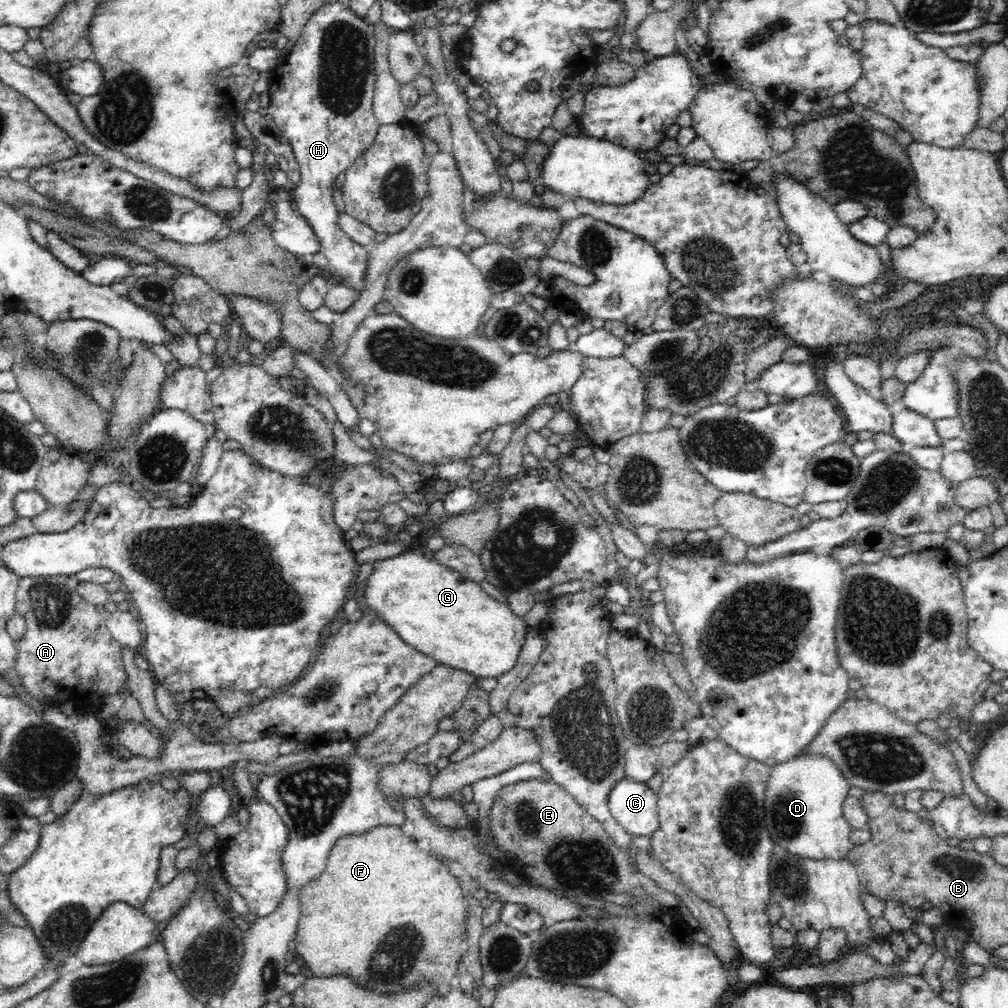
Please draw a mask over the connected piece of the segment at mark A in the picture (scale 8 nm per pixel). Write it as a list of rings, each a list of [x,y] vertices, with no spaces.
[[[24,576],[20,578],[16,593],[16,611],[26,621],[26,630],[21,637],[14,639],[16,649],[16,670],[20,678],[24,678],[20,684],[26,686],[26,690],[36,696],[52,696],[60,700],[52,700],[50,704],[71,705],[77,713],[95,714],[104,706],[104,700],[112,694],[128,688],[127,674],[122,665],[122,646],[120,642],[113,640],[103,616],[95,605],[86,602],[78,593],[78,581],[72,576]]]

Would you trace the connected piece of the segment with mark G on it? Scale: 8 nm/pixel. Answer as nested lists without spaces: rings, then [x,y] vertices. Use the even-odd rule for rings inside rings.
[[[406,549],[394,557],[375,561],[366,583],[360,588],[360,594],[359,606],[365,611],[376,610],[401,635],[406,644],[431,657],[436,663],[454,667],[477,680],[502,677],[521,658],[529,624],[520,615],[514,614],[508,604],[487,594],[478,583],[434,559],[426,558],[424,554]]]

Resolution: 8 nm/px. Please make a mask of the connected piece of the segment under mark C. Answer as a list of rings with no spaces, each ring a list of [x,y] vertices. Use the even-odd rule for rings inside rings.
[[[624,777],[609,794],[609,809],[618,824],[634,836],[651,836],[659,825],[658,794],[647,783]]]

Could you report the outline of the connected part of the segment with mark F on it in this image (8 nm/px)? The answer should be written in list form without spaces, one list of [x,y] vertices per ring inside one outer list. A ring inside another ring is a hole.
[[[379,824],[370,830],[346,834],[338,838],[338,842],[334,842],[322,874],[310,880],[299,893],[301,916],[292,949],[294,953],[300,954],[300,958],[313,975],[349,973],[353,978],[358,978],[358,982],[366,982],[366,986],[378,986],[378,990],[394,990],[394,986],[406,986],[406,982],[414,982],[418,974],[434,974],[434,978],[438,978],[438,986],[442,986],[442,995],[450,992],[450,980],[458,972],[458,963],[465,951],[466,937],[462,934],[462,923],[467,915],[468,906],[457,880],[448,872],[436,870],[440,868],[440,864],[436,860],[430,860],[428,852],[418,848],[419,844],[414,838],[405,836],[400,826],[389,824]]]

